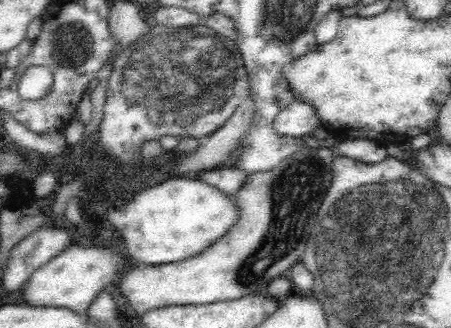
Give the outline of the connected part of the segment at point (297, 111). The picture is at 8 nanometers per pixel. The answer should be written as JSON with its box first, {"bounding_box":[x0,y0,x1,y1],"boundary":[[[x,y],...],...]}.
{"bounding_box":[274,99,323,140],"boundary":[[[298,99],[283,108],[274,120],[276,134],[294,137],[296,140],[305,134],[312,135],[320,126],[323,125],[320,124],[314,105]]]}

